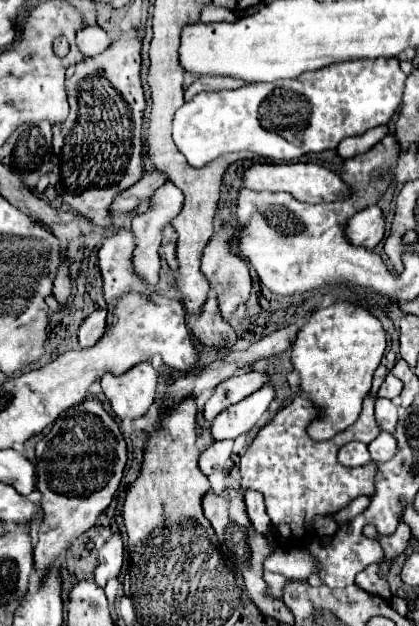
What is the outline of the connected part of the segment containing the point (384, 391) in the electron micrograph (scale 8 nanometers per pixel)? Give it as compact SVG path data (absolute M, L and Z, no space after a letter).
M392 373L386 375L380 391L378 391L378 397L386 397L386 399L396 399L398 395L402 393L402 381L398 381Z

